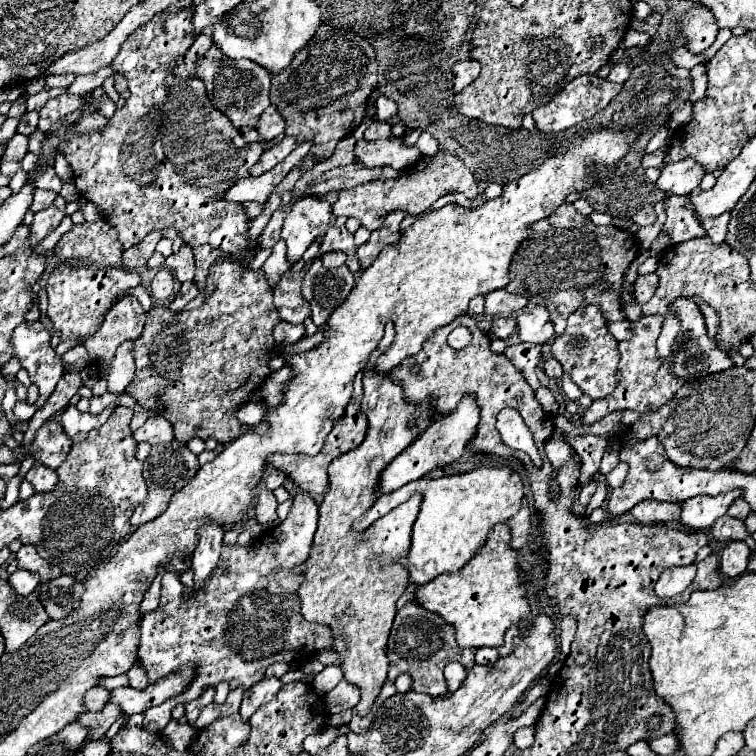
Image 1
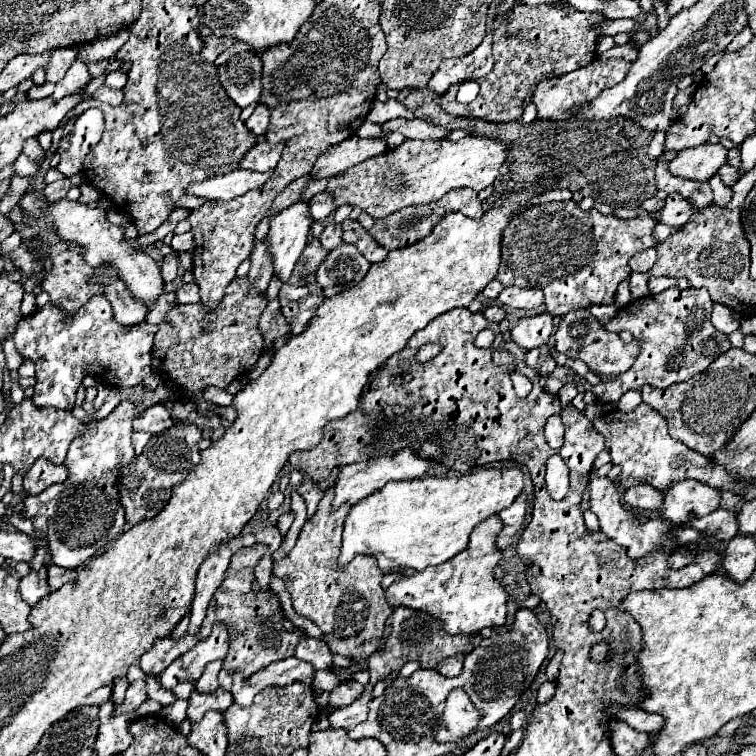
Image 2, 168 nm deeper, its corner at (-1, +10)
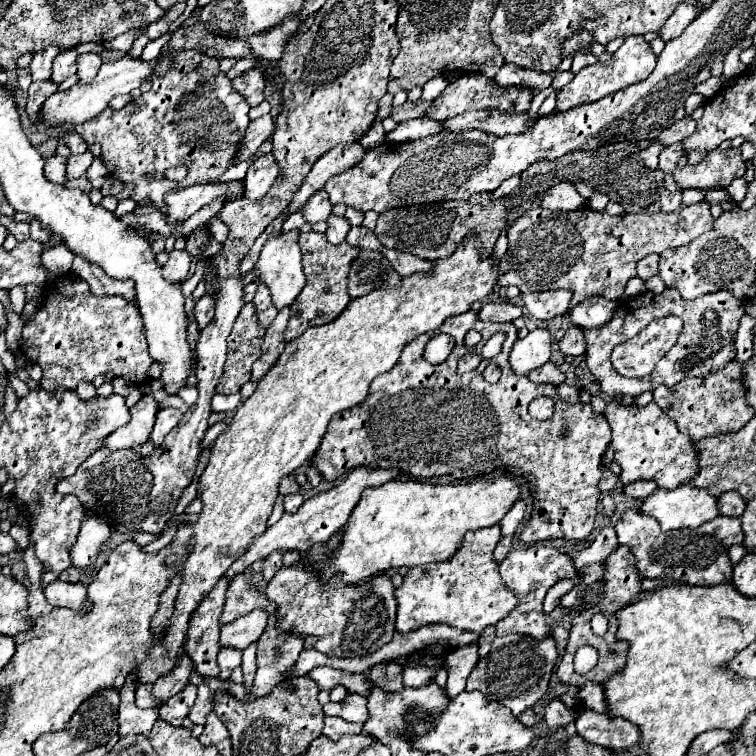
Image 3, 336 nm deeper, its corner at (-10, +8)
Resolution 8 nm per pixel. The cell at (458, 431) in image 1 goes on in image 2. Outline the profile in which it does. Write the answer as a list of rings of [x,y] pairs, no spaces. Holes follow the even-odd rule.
[[[403,450],[395,456],[383,456],[383,458],[371,458],[367,462],[359,462],[359,464],[349,464],[349,466],[341,466],[331,488],[335,490],[335,498],[333,498],[333,508],[337,510],[343,504],[357,504],[361,498],[377,492],[379,488],[383,488],[387,482],[391,480],[413,480],[423,476],[429,470],[429,462],[423,458],[415,458],[415,454],[411,454],[411,450]]]

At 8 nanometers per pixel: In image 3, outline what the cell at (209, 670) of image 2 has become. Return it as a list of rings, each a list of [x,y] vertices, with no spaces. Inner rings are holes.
[[[222,648],[218,654],[218,668],[220,668],[218,680],[228,680],[232,670],[240,666],[240,660],[242,660],[242,652],[238,652],[236,648]]]

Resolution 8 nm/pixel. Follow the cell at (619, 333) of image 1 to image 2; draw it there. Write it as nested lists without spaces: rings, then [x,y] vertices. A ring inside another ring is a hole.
[[[593,304],[593,306],[589,306],[587,310],[589,310],[591,316],[597,318],[601,324],[607,324],[607,322],[617,314],[617,308],[615,308],[613,304],[609,304],[609,306],[605,306],[605,304]]]

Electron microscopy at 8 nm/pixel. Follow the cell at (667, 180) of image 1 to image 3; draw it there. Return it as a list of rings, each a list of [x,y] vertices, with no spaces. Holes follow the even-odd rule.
[[[716,148],[708,152],[696,166],[684,166],[674,170],[676,184],[686,188],[726,188],[734,178],[744,176],[746,164],[738,148]]]

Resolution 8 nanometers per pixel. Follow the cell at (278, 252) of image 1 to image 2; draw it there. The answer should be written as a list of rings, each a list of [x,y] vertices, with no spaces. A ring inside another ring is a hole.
[[[273,275],[266,294],[267,308],[263,310],[263,314],[259,318],[259,330],[261,330],[261,336],[263,336],[263,348],[265,350],[273,350],[273,342],[289,332],[278,301],[281,286],[281,280]]]

